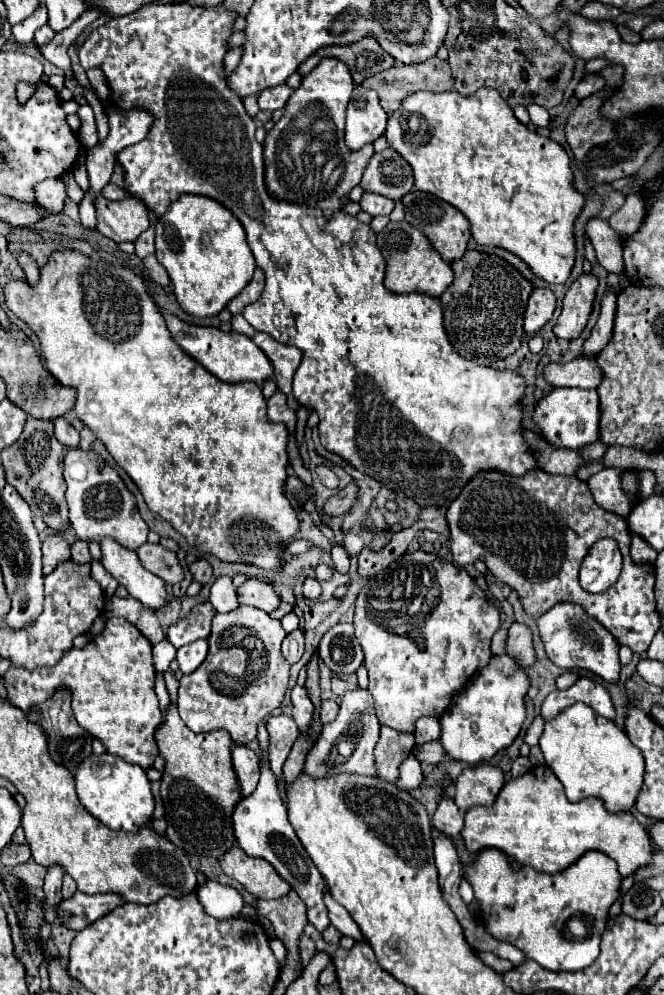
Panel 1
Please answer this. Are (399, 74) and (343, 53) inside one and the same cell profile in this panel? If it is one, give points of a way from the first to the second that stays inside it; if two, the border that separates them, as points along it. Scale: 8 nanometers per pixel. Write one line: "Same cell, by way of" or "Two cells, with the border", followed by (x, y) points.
Two cells, with the border (361, 85), (366, 79), (369, 79), (374, 75), (383, 73), (384, 71), (391, 69), (395, 64), (398, 63)

